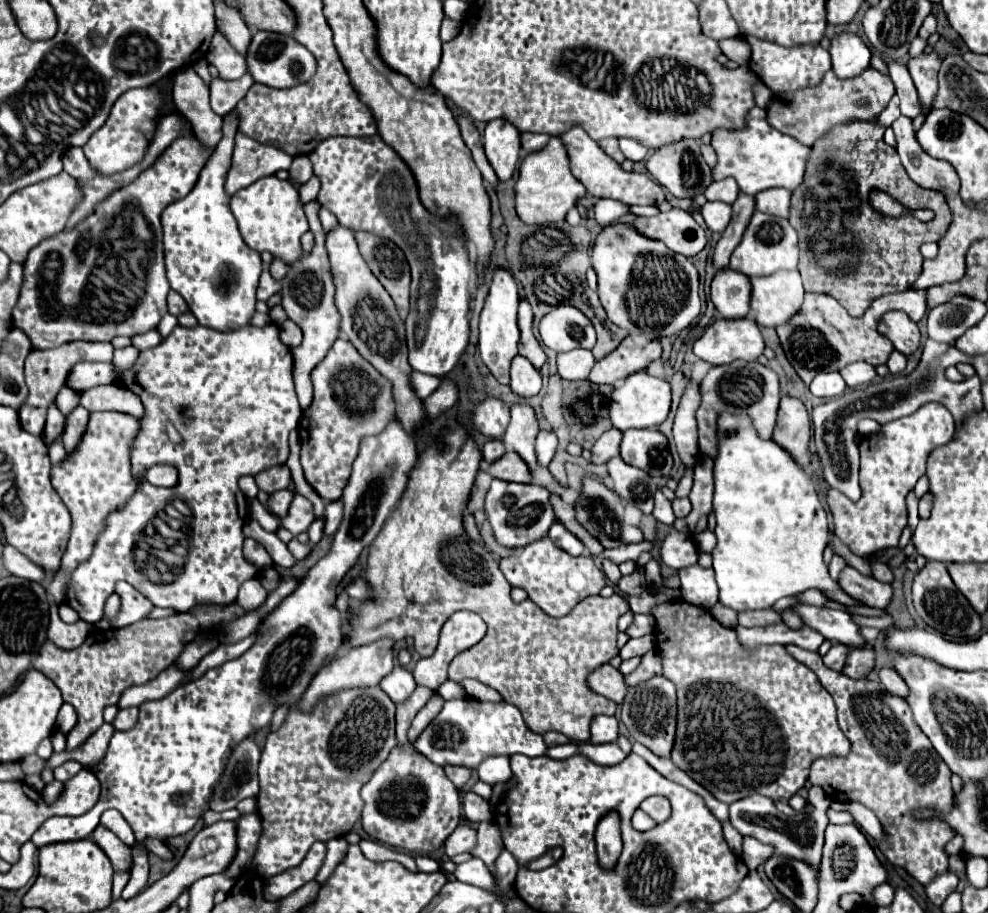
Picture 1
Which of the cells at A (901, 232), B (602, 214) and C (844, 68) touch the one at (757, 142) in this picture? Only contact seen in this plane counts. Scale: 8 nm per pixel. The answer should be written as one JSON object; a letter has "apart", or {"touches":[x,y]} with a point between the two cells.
{"A":{"touches":[804,171]},"B":"apart","C":"apart"}

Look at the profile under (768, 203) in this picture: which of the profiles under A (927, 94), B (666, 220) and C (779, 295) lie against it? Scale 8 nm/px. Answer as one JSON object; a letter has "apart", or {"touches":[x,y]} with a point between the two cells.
{"A":"apart","B":"apart","C":"apart"}

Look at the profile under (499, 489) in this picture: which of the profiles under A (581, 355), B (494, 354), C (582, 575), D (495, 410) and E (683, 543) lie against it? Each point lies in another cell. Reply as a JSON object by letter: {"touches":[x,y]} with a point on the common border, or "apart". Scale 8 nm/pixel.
{"A":"apart","B":"apart","C":{"touches":[532,542]},"D":"apart","E":"apart"}

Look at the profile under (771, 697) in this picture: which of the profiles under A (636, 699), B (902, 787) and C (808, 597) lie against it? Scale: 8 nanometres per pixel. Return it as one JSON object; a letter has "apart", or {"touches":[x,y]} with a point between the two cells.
{"A":{"touches":[677,710]},"B":{"touches":[835,710]},"C":"apart"}

